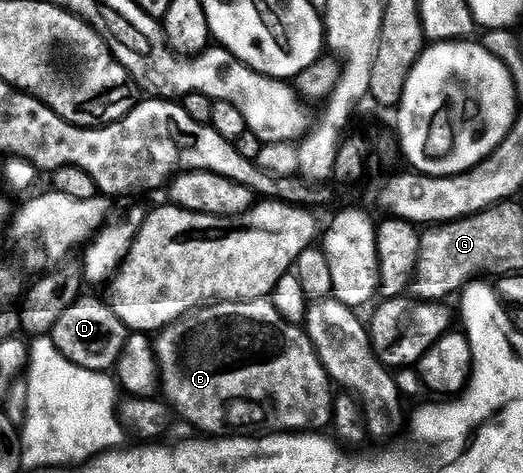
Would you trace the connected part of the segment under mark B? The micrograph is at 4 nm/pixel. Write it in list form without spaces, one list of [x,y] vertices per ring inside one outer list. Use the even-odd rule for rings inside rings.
[[[270,299],[245,300],[238,304],[223,302],[203,315],[184,336],[172,331],[160,335],[157,340],[166,403],[193,427],[200,428],[203,431],[200,433],[211,438],[258,436],[266,429],[263,428],[266,424],[271,430],[305,432],[326,429],[323,427],[334,421],[337,396],[331,393],[331,375],[325,370],[306,331],[288,322]]]

